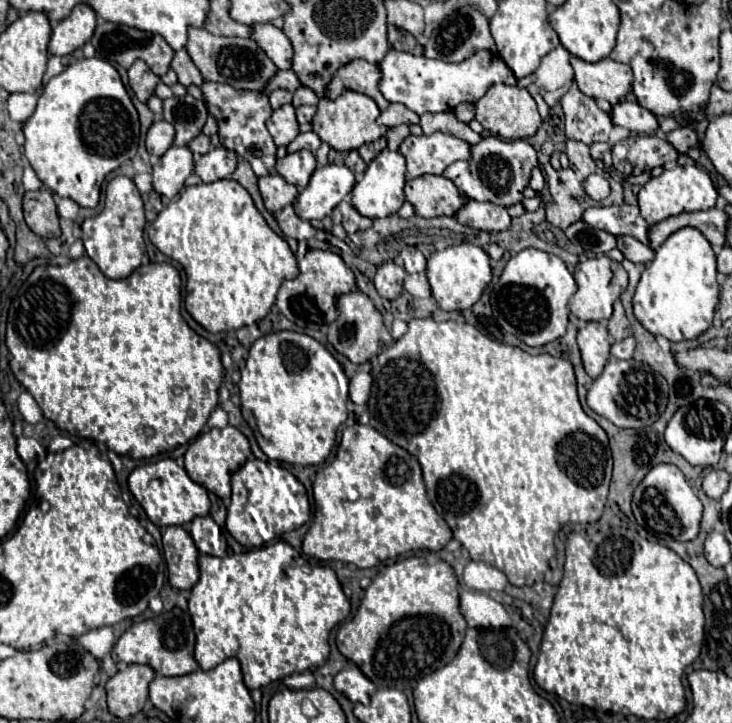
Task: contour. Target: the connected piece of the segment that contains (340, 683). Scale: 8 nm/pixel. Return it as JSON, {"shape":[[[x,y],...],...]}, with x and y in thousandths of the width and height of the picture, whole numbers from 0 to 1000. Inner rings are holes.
{"shape":[[[474,918],[458,935],[458,952],[469,963],[474,963],[480,971],[493,971],[493,974],[504,974],[507,960],[515,954],[512,946],[504,938],[499,938],[485,918]]]}

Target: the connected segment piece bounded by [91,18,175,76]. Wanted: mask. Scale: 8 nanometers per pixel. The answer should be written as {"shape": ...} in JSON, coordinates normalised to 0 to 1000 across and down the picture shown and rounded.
{"shape":[[[133,28],[133,39],[130,39],[130,47],[124,53],[124,61],[130,64],[130,72],[133,72],[133,80],[141,80],[152,89],[163,89],[168,94],[176,94],[184,83],[198,83],[201,91],[206,94],[209,102],[214,105],[223,105],[228,97],[231,97],[231,89],[234,89],[234,80],[236,80],[236,66],[231,66],[231,61],[225,58],[223,50],[214,50],[214,47],[204,47],[204,44],[193,44],[187,39],[176,39],[176,36],[168,36],[168,33],[154,33],[154,30],[143,30],[143,28]]]}

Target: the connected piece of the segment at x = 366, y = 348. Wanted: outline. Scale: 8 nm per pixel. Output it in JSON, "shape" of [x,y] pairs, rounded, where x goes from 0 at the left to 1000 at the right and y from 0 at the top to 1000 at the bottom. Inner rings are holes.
{"shape":[[[482,401],[482,404],[463,412],[463,437],[460,437],[460,443],[455,448],[449,448],[447,467],[455,476],[455,481],[463,490],[474,492],[482,503],[501,501],[507,492],[512,492],[518,487],[518,481],[523,476],[534,473],[534,465],[531,465],[529,454],[523,448],[523,440],[520,440],[518,429],[507,418],[507,412],[499,409],[490,401]]]}

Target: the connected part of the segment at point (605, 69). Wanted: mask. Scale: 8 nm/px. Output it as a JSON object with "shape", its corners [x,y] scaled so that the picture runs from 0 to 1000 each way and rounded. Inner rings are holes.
{"shape":[[[780,77],[780,91],[786,97],[786,113],[791,124],[807,136],[824,136],[832,144],[846,141],[865,113],[865,102],[857,89],[824,80],[818,86],[799,86]]]}

